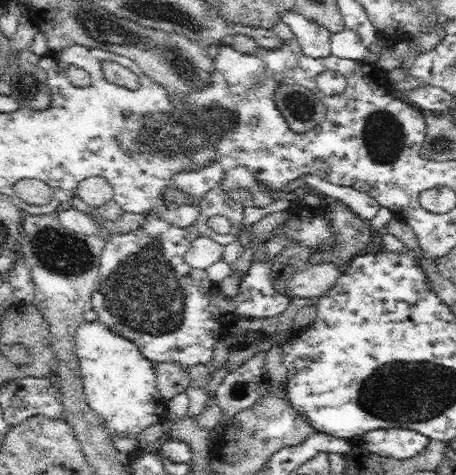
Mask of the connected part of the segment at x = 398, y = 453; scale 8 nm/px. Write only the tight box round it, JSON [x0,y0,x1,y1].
[361,429,430,459]

